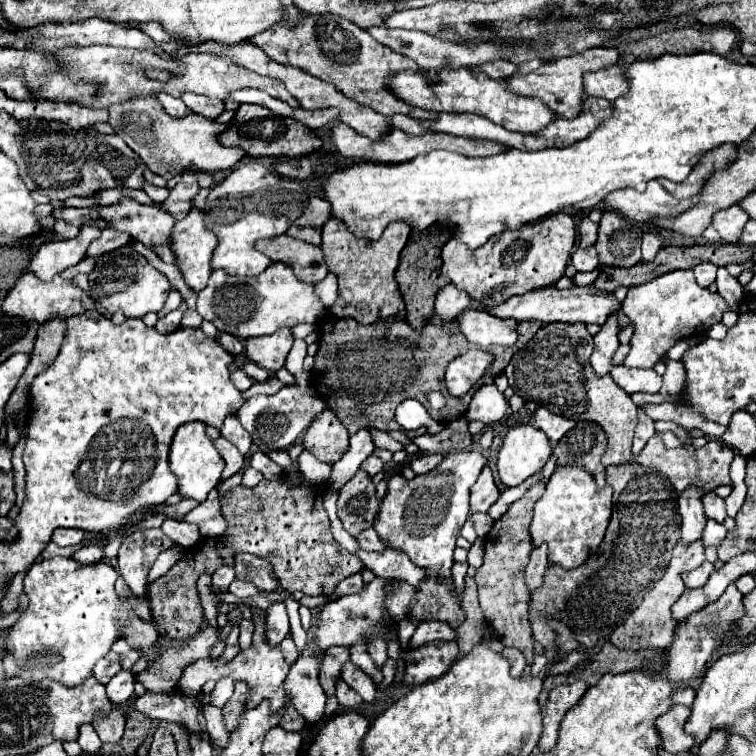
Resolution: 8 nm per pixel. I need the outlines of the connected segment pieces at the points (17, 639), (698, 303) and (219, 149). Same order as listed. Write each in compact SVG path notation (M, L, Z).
M61 556L49 560L37 560L31 566L31 570L25 574L25 594L29 598L29 608L5 634L3 668L7 678L19 676L27 682L41 682L49 678L67 688L81 686L87 678L91 678L95 662L103 658L117 640L117 626L113 622L117 606L117 593L113 584L117 578L115 568L105 562L83 566L73 558L61 558Z
M693 270L669 272L665 276L657 276L657 280L649 280L649 284L629 288L623 302L623 312L633 322L635 334L631 338L631 352L625 358L625 366L653 368L653 364L659 362L677 340L707 334L713 324L721 322L729 308L731 306L717 292L709 292L697 284Z
M145 96L141 100L131 100L125 104L111 104L109 124L127 142L127 146L143 158L145 166L153 174L163 176L165 180L171 180L173 176L181 174L181 170L189 164L193 164L201 172L231 170L247 154L243 148L223 146L219 142L219 136L229 128L227 124L199 114L173 120L165 112L165 108L161 108L161 102L155 96Z

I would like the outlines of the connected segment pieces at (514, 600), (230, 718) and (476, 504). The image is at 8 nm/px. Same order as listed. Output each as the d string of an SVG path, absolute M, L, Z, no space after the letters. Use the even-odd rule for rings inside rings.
M535 484L531 488L531 496L523 496L509 506L509 510L495 520L491 532L485 536L485 562L475 574L475 582L479 586L479 604L485 614L489 626L499 634L503 646L511 646L523 652L527 658L527 666L533 664L535 656L535 640L529 622L529 590L525 588L525 566L529 562L529 554L533 550L529 524L533 516L533 504L543 496L545 486Z
M237 682L231 700L221 708L221 710L223 710L223 724L225 724L227 732L233 732L233 728L237 728L239 716L245 712L247 692L249 692L249 690L247 690L247 684L245 684L245 682Z
M489 466L483 468L477 482L471 486L471 512L487 512L491 504L499 498L499 488L495 486L493 472Z

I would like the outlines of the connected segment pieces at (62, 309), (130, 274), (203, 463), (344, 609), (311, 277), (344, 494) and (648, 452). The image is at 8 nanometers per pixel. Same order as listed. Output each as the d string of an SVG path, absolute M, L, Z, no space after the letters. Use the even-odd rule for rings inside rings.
M23 274L17 284L13 286L13 290L5 296L1 310L7 316L17 316L17 318L25 318L37 324L47 324L55 318L69 318L81 314L85 308L81 306L81 289L78 286L73 286L69 280L63 280L59 274L53 276L51 282L41 282L37 280L37 276L29 276Z
M129 244L117 252L109 252L97 258L93 272L89 274L91 298L105 308L105 314L111 316L121 310L127 318L143 318L147 312L159 312L169 294L169 280L159 270L155 270L139 252Z
M187 422L177 428L171 450L169 450L169 466L171 472L177 476L177 494L181 498L191 498L195 502L205 502L207 494L219 486L221 472L225 462L221 460L219 452L213 448L213 442L205 434L205 424L201 422Z
M373 578L369 584L365 584L361 588L361 592L349 594L349 596L343 596L339 600L325 604L319 614L317 630L313 632L313 642L315 642L317 650L321 654L325 654L325 650L331 646L351 646L353 642L363 638L367 642L367 650L369 650L371 658L381 668L383 662L387 660L387 642L383 640L385 628L383 628L381 618L383 618L383 610L385 610L385 604L383 604L385 592L389 592L389 590L391 588L383 578Z
M287 234L263 238L257 242L257 250L271 258L271 262L283 262L293 268L297 278L307 284L317 284L327 276L327 264L319 246L305 244Z
M359 470L341 490L337 500L337 516L343 528L357 536L365 528L373 526L379 510L379 500L375 498L375 484L363 470Z
M655 434L647 442L647 446L641 450L641 454L635 456L633 460L649 470L657 470L657 472L665 474L677 494L685 492L691 484L697 486L705 494L710 492L710 483L711 488L718 487L718 484L729 484L729 486L733 484L729 478L729 466L727 466L727 446L721 440L709 440L703 448L683 446L683 448L669 450L669 448L665 448L661 436Z

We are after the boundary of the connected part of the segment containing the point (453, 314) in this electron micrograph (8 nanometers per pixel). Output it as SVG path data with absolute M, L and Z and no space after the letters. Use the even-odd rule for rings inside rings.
M447 284L443 290L439 290L435 302L435 314L445 326L451 326L459 318L459 314L465 312L467 308L471 308L467 292L457 290L453 284Z

